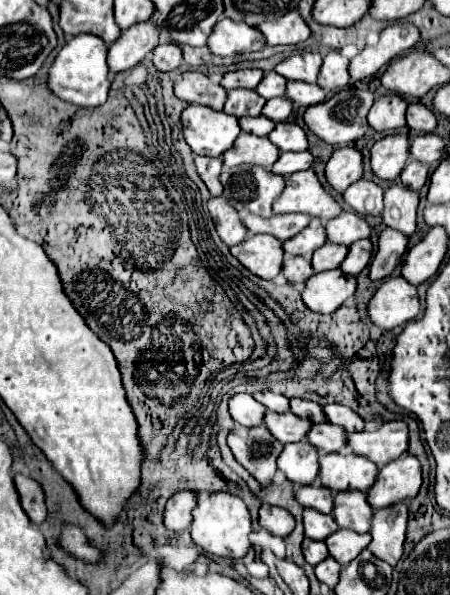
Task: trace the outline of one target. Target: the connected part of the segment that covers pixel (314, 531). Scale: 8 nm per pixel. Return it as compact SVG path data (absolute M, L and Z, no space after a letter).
M305 509L303 511L303 523L305 523L305 535L315 539L315 541L323 541L339 529L331 515L315 513L315 509Z

